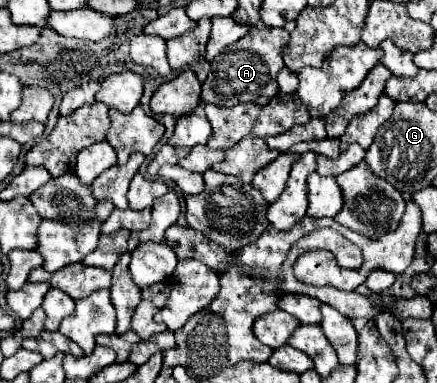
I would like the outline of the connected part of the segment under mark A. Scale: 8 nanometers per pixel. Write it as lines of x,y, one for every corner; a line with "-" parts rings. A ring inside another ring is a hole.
261,21
251,27
251,31
237,43
229,45
211,61
211,71
201,89
201,101
219,107
233,107
239,103
255,103
261,95
275,97
279,93
277,73
283,69
281,47
289,41
287,29
273,29

